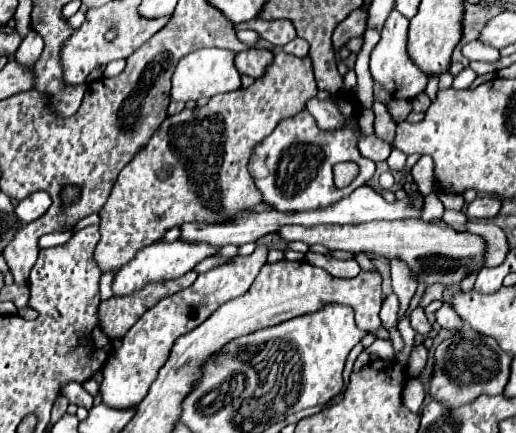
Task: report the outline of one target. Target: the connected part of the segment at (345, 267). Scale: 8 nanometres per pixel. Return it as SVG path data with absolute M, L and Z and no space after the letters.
M311 253L311 263L323 267L325 271L329 271L335 277L353 277L361 271L361 267L355 259L341 261L341 259L329 257L329 255L321 255L321 253Z

